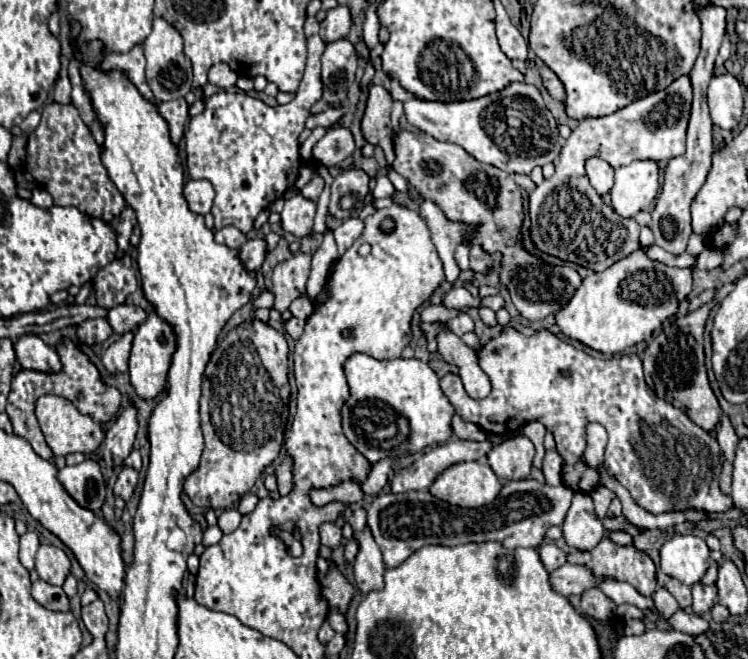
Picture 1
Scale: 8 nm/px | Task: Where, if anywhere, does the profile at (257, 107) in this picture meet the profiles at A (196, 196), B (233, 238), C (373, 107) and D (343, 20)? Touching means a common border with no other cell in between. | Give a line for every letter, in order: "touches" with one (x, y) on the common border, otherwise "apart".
A: touches (212, 186)
B: touches (234, 226)
C: apart
D: touches (322, 38)

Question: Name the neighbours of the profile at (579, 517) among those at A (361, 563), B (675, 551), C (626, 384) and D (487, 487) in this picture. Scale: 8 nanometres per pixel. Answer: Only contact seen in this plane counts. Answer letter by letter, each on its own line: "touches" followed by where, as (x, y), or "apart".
A: apart
B: apart
C: touches (582, 492)
D: apart

